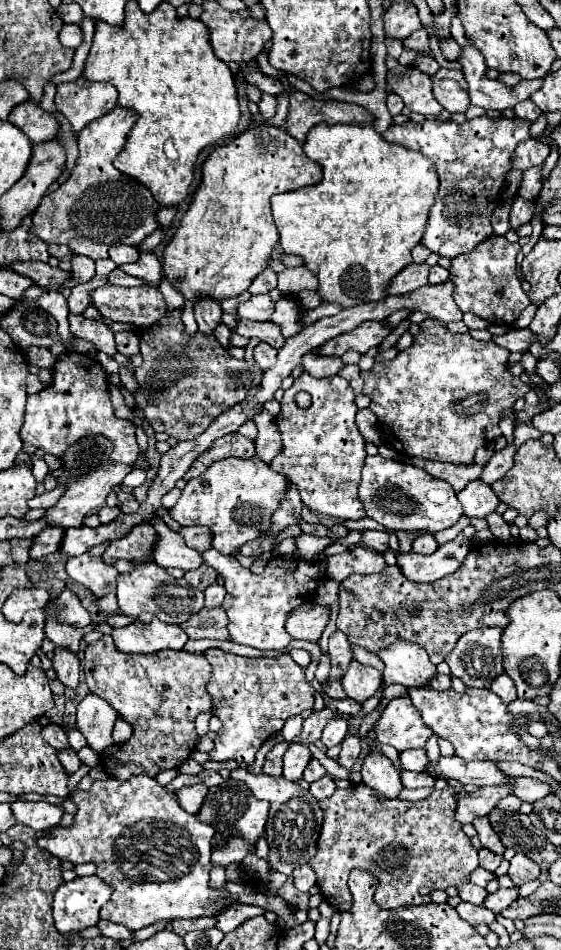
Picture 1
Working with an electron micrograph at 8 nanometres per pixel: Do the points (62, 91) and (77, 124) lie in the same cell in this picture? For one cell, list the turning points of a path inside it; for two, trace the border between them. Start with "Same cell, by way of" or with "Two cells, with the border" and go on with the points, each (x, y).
Same cell, by way of (66, 108)

